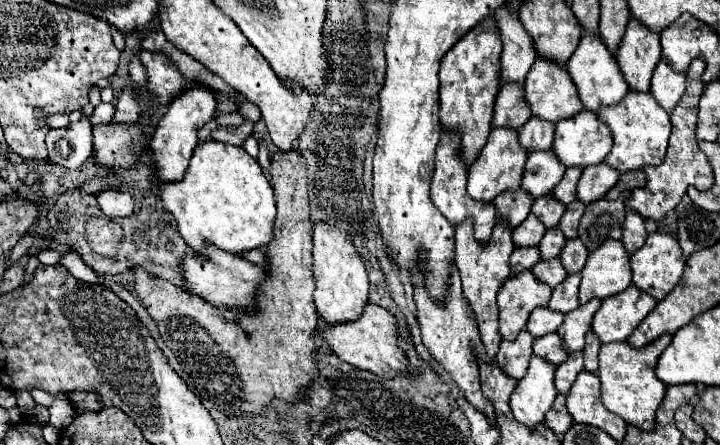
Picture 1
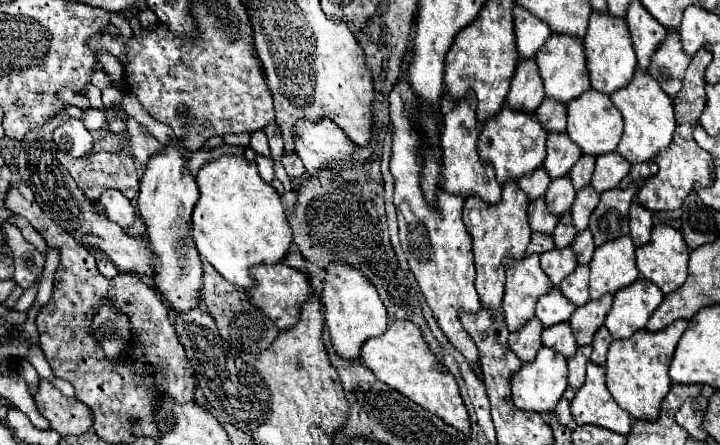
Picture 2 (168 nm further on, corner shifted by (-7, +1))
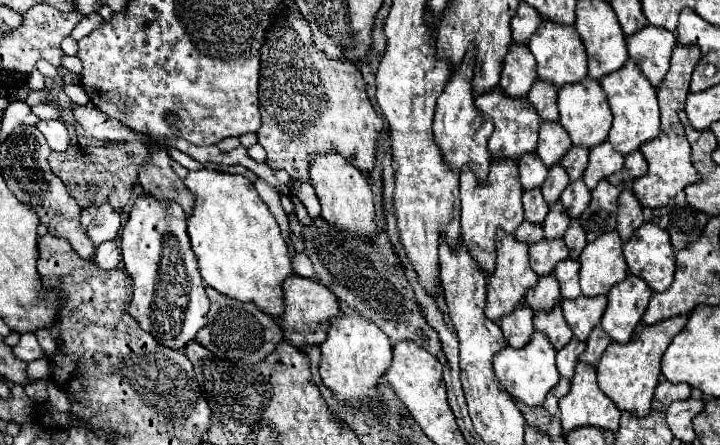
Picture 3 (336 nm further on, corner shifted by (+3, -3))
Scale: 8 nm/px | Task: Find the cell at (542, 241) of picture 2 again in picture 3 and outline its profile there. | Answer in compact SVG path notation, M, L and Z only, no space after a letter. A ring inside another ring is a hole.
M524 221L524 223L522 223L522 227L520 227L520 229L516 229L514 237L516 237L518 241L522 241L522 243L534 245L534 243L538 243L538 241L542 241L542 239L544 239L544 231L542 231L542 227L536 227L534 223Z

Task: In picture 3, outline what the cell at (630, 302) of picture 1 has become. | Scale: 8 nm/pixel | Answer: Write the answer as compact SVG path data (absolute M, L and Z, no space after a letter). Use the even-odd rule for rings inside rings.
M628 275L622 283L614 285L608 293L608 307L602 315L602 329L616 343L626 343L640 323L652 289L636 275Z

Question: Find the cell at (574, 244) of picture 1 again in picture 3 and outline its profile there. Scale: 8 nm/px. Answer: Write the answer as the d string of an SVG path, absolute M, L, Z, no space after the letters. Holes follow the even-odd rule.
M572 219L570 225L568 225L568 231L564 233L564 241L566 241L566 247L570 251L570 259L578 259L582 249L586 247L586 235L578 223L578 219Z

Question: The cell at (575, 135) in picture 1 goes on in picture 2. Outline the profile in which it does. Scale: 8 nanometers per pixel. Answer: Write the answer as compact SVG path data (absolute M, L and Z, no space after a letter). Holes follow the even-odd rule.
M594 89L586 91L582 99L574 99L574 103L568 103L568 135L570 139L582 149L582 153L592 153L592 155L602 155L616 151L618 139L622 137L622 115L610 103L608 95L602 95Z

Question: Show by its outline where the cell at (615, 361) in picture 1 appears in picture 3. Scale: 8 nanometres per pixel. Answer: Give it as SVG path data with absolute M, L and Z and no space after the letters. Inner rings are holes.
M688 315L672 317L664 323L654 323L652 327L638 323L634 335L628 343L610 343L596 365L598 387L610 397L620 411L628 411L636 417L646 417L654 399L654 389L660 381L660 361L672 339L684 329Z

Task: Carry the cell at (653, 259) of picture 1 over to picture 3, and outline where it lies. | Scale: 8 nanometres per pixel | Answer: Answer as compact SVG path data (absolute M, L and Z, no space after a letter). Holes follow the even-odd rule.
M644 223L624 245L626 263L632 275L640 275L654 293L666 291L674 281L674 249L668 233L654 223Z

